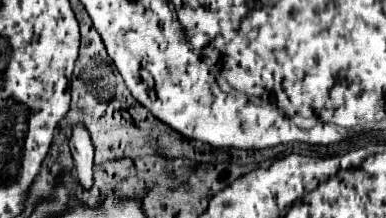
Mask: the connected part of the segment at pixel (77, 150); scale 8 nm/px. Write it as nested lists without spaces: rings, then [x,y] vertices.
[[[75,125],[69,139],[73,165],[77,173],[77,181],[83,189],[93,185],[93,145],[89,141],[89,133],[85,133],[83,125]]]

